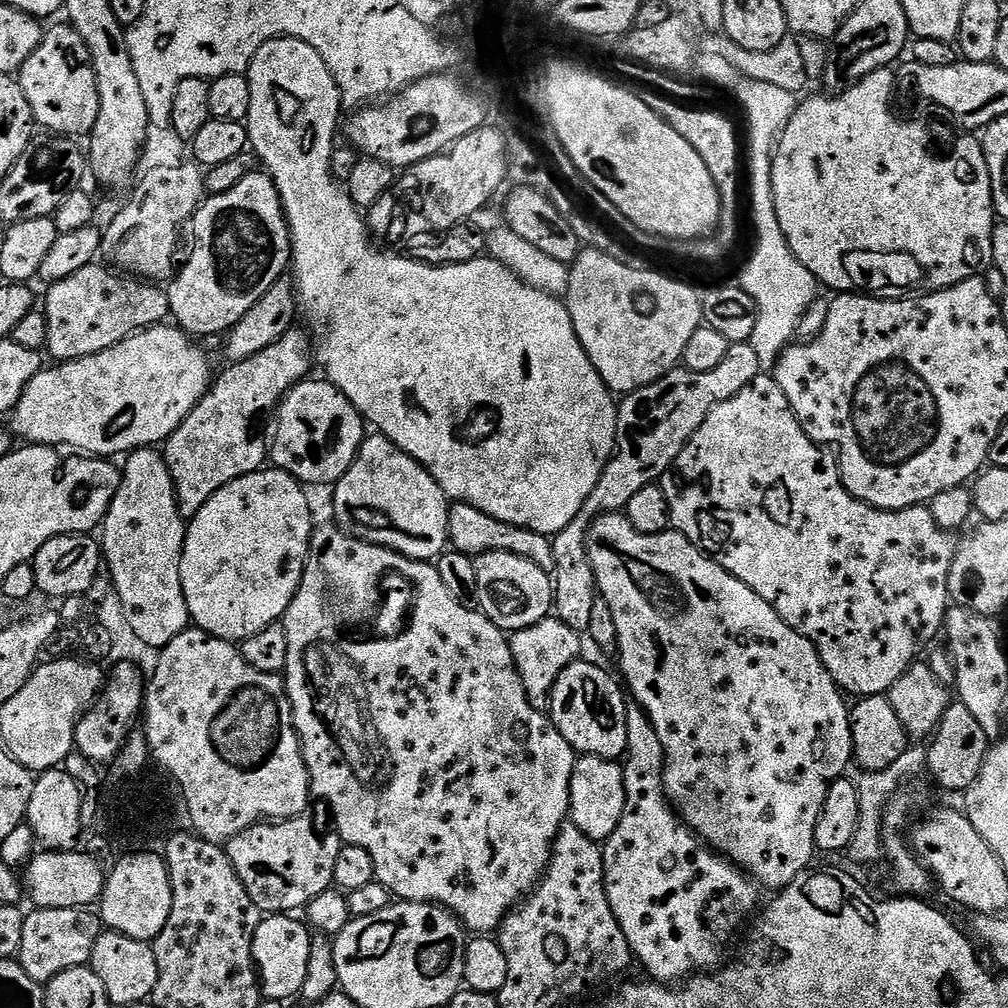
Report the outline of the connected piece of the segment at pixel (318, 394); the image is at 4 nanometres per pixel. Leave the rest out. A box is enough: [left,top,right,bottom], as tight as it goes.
[270,379,366,486]

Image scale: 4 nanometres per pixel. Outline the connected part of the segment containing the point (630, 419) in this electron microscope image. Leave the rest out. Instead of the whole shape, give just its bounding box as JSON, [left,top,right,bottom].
[550,343,761,634]

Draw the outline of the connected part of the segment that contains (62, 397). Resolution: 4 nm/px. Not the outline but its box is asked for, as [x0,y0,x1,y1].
[10,322,214,458]

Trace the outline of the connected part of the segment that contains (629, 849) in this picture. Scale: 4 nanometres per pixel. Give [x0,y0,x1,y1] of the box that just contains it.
[602,702,761,982]

